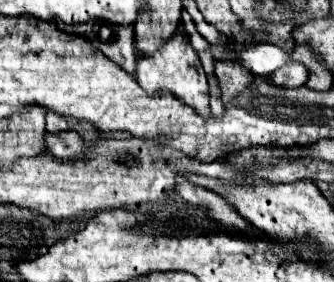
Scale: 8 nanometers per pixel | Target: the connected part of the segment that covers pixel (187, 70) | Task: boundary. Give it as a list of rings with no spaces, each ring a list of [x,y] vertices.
[[[182,21],[178,23],[178,33],[158,49],[158,53],[150,53],[150,57],[142,57],[142,53],[136,53],[136,79],[140,87],[144,87],[148,93],[168,89],[172,91],[182,103],[190,105],[196,109],[198,115],[208,117],[210,115],[210,105],[208,105],[208,79],[202,69],[202,63],[198,59],[198,53],[192,49],[188,41],[188,33],[184,31]]]

